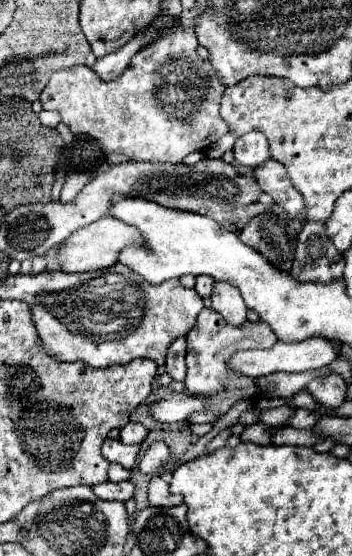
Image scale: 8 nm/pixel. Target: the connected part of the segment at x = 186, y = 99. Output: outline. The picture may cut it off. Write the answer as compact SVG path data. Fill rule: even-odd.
M179 22L171 28L163 28L151 44L139 50L133 56L129 68L117 80L105 82L87 66L63 68L53 72L39 100L45 110L57 110L73 134L85 134L89 138L95 138L101 144L109 164L119 164L129 158L169 164L183 162L189 152L207 150L229 132L227 124L219 116L219 104L225 86L213 72L211 62L203 60L197 54L197 46L199 44L193 28L183 28L183 24ZM165 62L171 62L171 66L165 68Z

